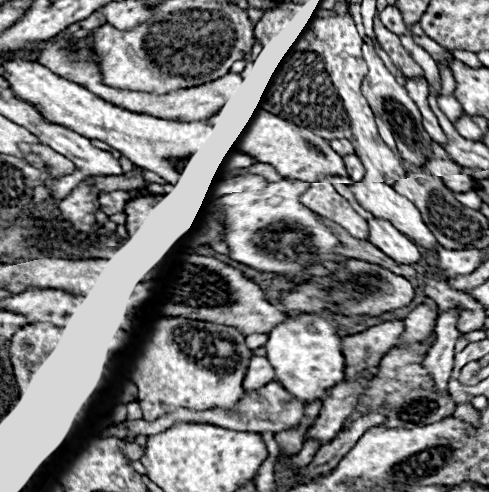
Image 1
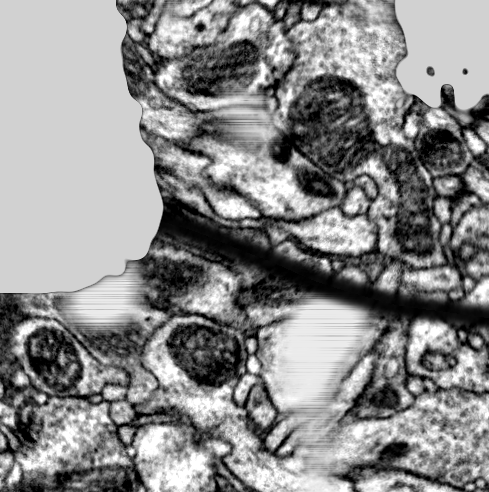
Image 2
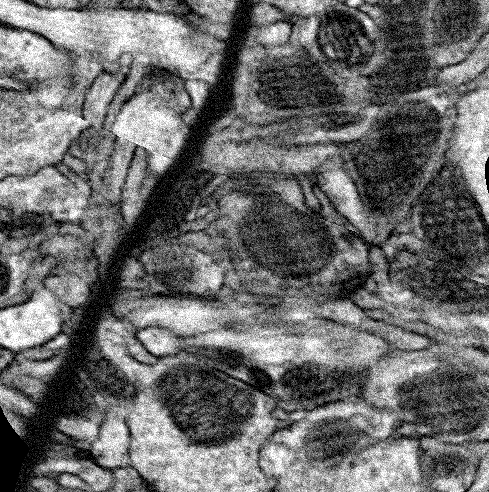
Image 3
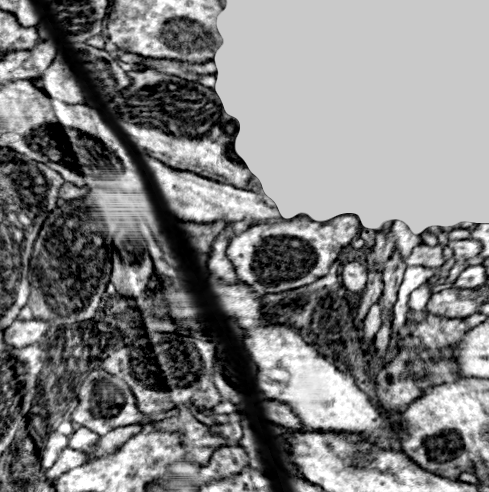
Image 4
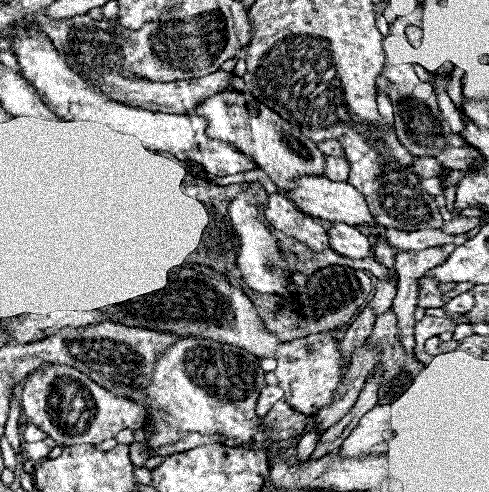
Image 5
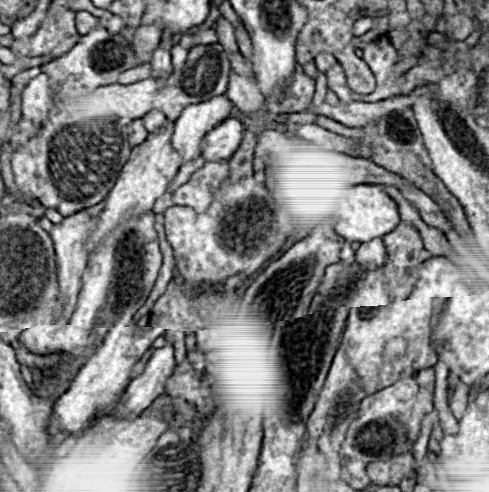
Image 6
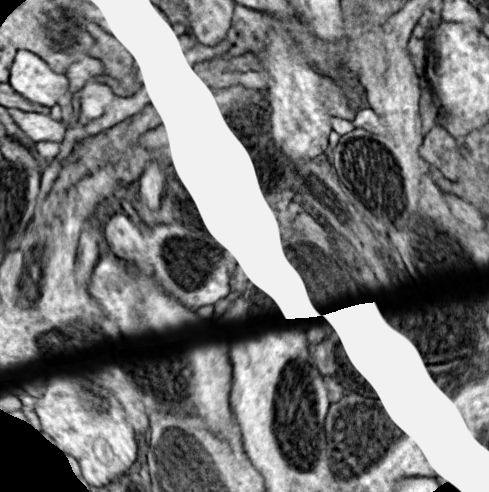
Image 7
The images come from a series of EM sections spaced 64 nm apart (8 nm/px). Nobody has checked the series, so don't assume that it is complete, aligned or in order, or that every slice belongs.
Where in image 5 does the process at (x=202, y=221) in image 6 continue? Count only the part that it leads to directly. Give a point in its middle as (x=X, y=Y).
(x=261, y=260)

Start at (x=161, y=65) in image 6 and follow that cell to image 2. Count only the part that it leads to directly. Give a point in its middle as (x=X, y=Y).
(x=452, y=188)

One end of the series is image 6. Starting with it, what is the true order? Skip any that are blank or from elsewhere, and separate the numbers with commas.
6, 1, 5, 2, 3, 7, 4

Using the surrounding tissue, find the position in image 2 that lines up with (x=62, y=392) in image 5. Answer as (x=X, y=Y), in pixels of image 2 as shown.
(x=44, y=339)

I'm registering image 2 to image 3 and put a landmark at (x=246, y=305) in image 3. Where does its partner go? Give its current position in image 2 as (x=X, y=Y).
(x=261, y=228)

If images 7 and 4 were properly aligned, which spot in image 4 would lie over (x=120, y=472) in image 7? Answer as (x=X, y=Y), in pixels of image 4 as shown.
(x=108, y=14)

